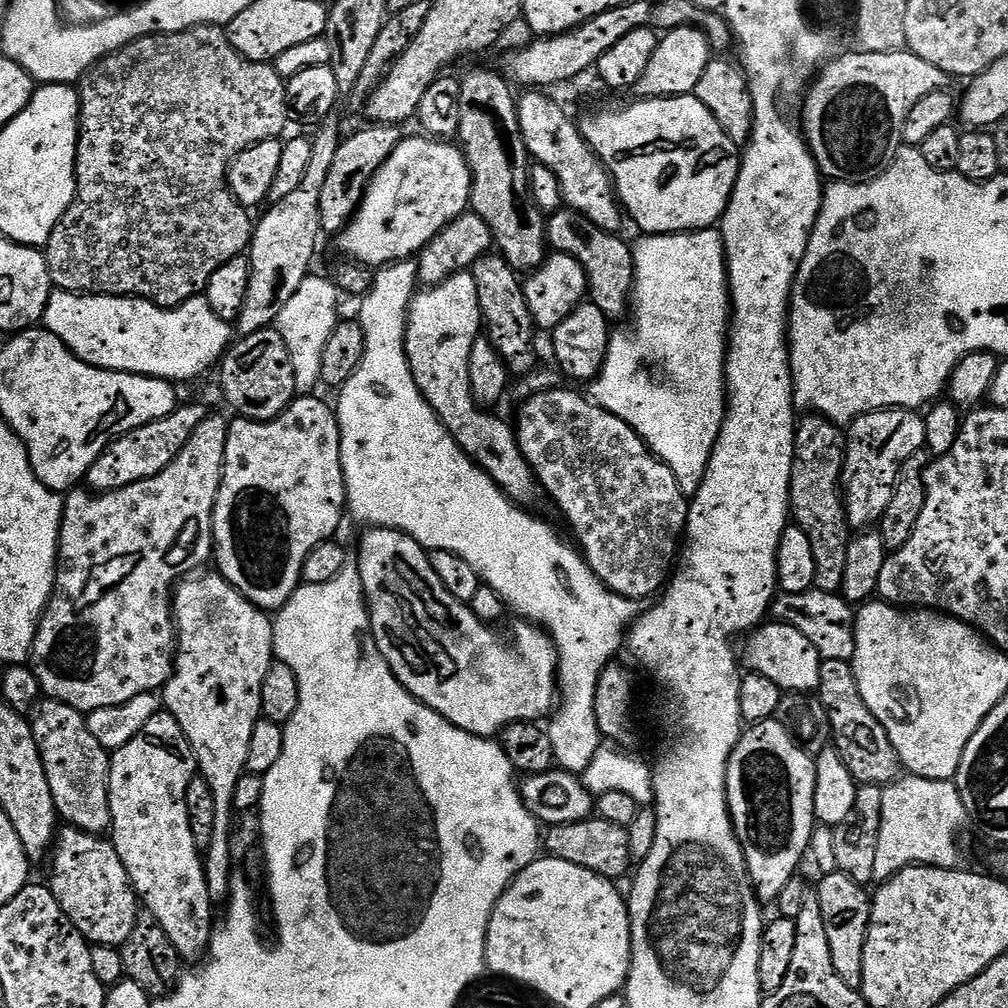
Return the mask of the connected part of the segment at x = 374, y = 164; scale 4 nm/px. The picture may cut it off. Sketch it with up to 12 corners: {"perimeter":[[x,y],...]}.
{"perimeter":[[391,124],[341,143],[322,185],[320,227],[339,234],[399,146]]}

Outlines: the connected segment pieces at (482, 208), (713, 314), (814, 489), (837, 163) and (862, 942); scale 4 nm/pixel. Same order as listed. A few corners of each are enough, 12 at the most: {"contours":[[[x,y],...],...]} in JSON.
{"contours":[[[460,80],[470,208],[509,266],[550,255],[528,181],[517,93]],[[716,230],[634,244],[590,396],[695,494],[726,407]],[[825,416],[796,425],[788,495],[814,549],[814,588],[836,594],[850,525],[846,436]],[[907,50],[820,69],[802,131],[821,177],[868,184],[950,77]],[[840,871],[821,875],[830,962],[862,986],[872,896]]]}

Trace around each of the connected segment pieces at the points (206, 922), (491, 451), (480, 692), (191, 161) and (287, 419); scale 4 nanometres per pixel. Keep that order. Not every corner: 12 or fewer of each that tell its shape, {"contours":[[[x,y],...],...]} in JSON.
{"contours":[[[162,710],[110,757],[112,845],[181,961],[214,905]],[[478,286],[415,297],[408,365],[460,451],[528,510],[542,489],[509,421],[477,406]],[[368,528],[372,637],[415,700],[475,736],[543,721],[552,637],[516,648],[442,586],[431,555]],[[215,24],[83,77],[62,292],[179,306],[252,243],[290,121]],[[312,394],[228,425],[214,564],[279,610],[346,516]]]}

